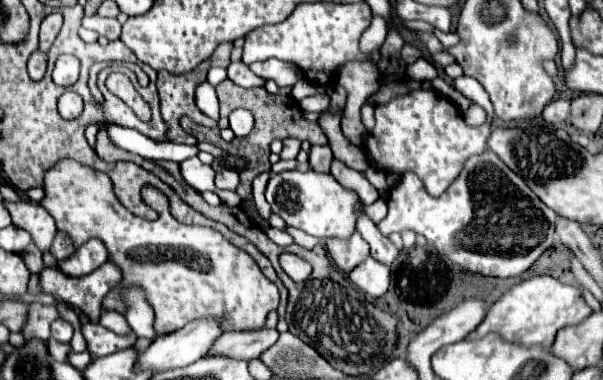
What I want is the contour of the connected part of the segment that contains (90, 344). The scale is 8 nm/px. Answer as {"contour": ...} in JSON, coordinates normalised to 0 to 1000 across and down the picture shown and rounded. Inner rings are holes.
{"contour":[[[154,847],[138,853],[138,884],[144,895],[144,921],[154,937],[181,937],[197,921],[217,916],[227,900],[227,884],[221,874],[197,884],[197,879],[171,863],[167,853],[154,853]]]}

